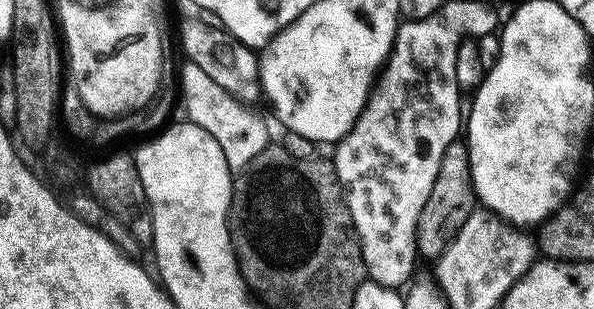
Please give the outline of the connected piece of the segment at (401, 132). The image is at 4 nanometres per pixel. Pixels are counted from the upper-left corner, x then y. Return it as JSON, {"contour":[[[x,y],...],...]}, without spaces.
{"contour":[[[427,17],[421,21],[405,20],[397,28],[392,50],[371,86],[360,117],[334,145],[335,176],[346,194],[352,226],[360,239],[364,267],[367,276],[380,285],[401,287],[409,284],[412,268],[418,262],[416,229],[426,199],[430,199],[430,191],[434,188],[434,179],[438,179],[438,163],[442,163],[446,147],[462,133],[461,89],[454,83],[432,85],[432,24],[433,18]]]}

